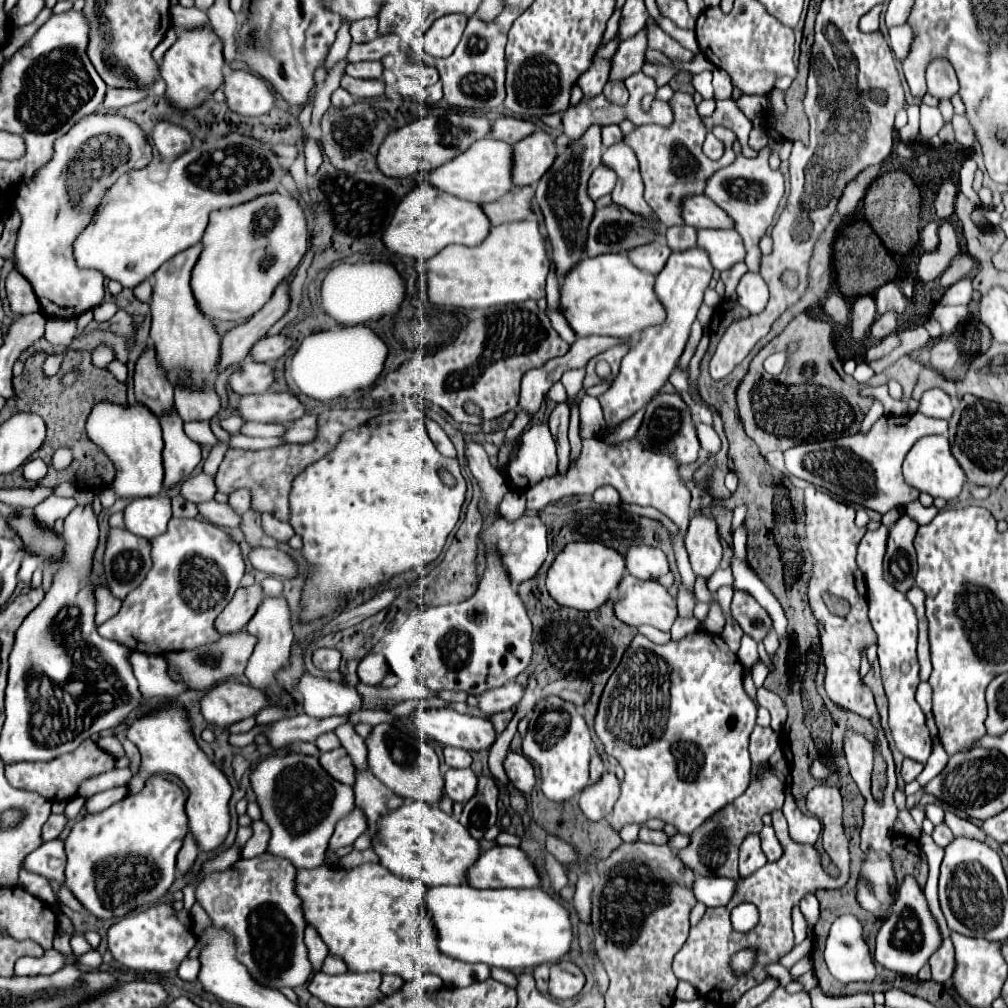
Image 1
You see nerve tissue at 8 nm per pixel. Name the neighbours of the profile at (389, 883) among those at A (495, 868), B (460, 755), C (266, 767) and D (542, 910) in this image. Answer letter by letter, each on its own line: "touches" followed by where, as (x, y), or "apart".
A: apart
B: apart
C: touches (310, 868)
D: touches (437, 939)

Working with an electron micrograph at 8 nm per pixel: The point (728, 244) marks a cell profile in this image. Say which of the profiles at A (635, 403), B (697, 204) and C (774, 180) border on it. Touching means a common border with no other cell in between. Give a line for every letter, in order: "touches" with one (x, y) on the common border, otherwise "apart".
A: touches (707, 255)
B: touches (715, 228)
C: touches (742, 242)

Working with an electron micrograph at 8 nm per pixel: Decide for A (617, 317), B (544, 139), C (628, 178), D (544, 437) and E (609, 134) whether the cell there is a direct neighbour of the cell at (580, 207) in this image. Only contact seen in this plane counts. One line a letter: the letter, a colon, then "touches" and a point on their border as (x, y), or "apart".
A: touches (573, 268)
B: touches (548, 169)
C: touches (602, 155)
D: apart
E: touches (601, 137)

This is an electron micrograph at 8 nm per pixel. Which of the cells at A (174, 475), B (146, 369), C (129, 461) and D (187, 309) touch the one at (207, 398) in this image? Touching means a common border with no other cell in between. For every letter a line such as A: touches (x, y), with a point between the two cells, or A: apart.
A: touches (179, 416)
B: touches (174, 401)
C: apart
D: touches (191, 389)

